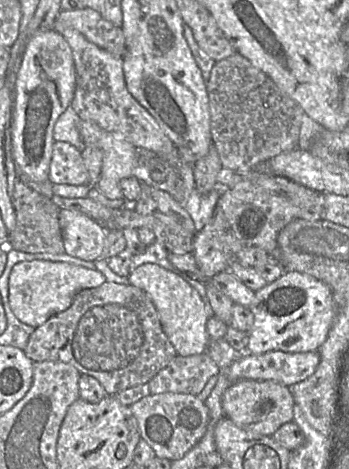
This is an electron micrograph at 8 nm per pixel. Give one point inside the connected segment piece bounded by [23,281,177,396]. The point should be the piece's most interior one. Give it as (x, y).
(112, 332)

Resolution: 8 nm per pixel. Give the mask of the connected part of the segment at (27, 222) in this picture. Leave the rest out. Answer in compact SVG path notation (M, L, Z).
M20 179L14 184L11 201L15 210L16 225L8 233L8 246L10 250L25 253L50 253L64 252L61 228L58 222L59 207L49 198L31 189Z

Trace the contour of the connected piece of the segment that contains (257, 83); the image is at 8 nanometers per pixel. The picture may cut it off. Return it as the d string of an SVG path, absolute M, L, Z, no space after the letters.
M239 53L217 61L206 80L211 117L212 146L217 151L222 168L248 171L271 158L298 149L302 118L310 118L297 102L283 94L274 82Z

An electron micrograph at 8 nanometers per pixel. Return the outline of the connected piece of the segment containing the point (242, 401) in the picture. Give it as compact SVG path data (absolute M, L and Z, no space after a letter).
M241 379L231 382L222 396L224 416L254 434L272 436L283 424L293 421L295 401L288 386L270 380Z

